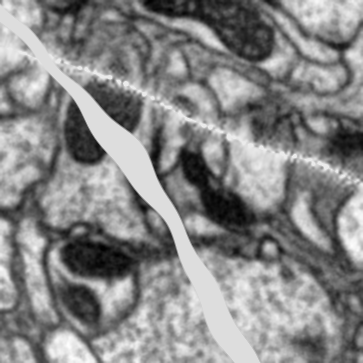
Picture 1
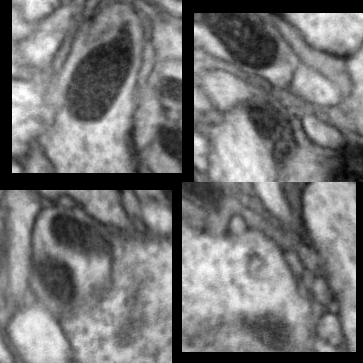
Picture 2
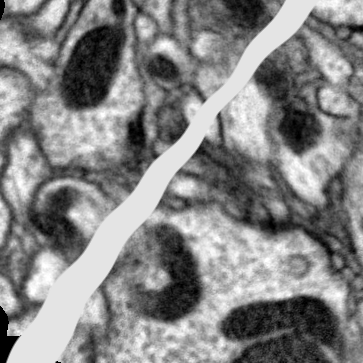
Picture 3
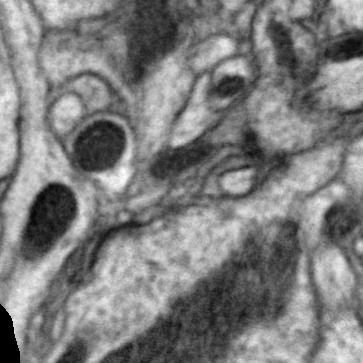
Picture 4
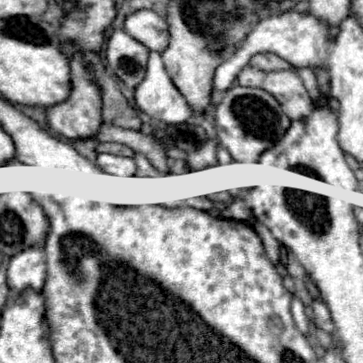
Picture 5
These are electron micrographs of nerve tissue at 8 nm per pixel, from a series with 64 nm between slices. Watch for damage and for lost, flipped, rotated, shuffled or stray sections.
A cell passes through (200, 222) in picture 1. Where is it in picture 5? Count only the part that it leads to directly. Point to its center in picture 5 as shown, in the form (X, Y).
(122, 169)

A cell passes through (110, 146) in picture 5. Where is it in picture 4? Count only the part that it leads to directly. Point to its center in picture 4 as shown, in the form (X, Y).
(234, 162)

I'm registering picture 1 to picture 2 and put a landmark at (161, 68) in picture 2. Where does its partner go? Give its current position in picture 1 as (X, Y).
(164, 86)

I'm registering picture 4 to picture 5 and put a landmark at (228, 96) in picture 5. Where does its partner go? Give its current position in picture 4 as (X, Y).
(127, 125)

